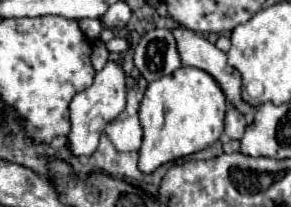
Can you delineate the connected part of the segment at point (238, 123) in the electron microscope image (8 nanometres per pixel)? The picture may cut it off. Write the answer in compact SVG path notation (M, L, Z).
M228 108L226 110L226 134L232 138L232 140L240 140L242 134L246 130L246 116L240 114L238 110L234 108Z

